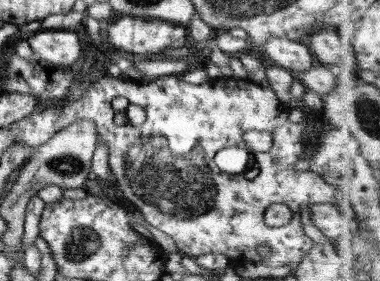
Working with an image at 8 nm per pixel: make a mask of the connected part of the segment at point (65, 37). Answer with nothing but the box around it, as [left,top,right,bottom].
[27,29,82,66]

